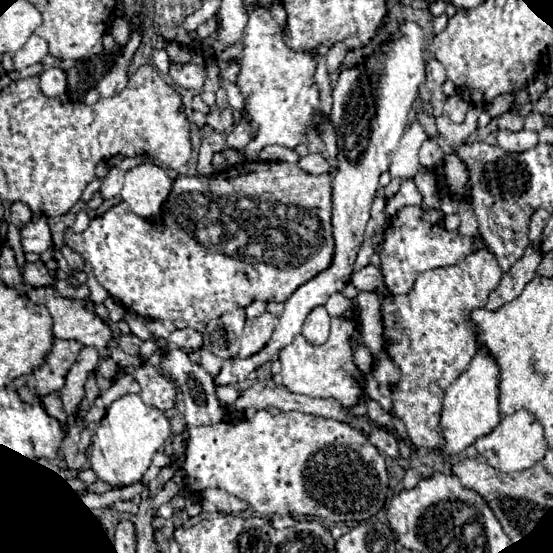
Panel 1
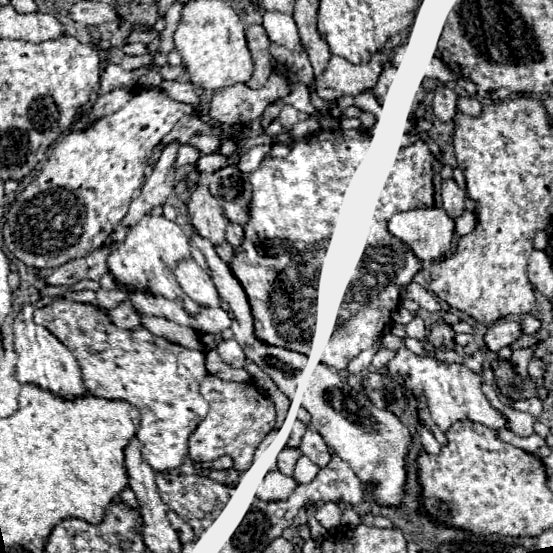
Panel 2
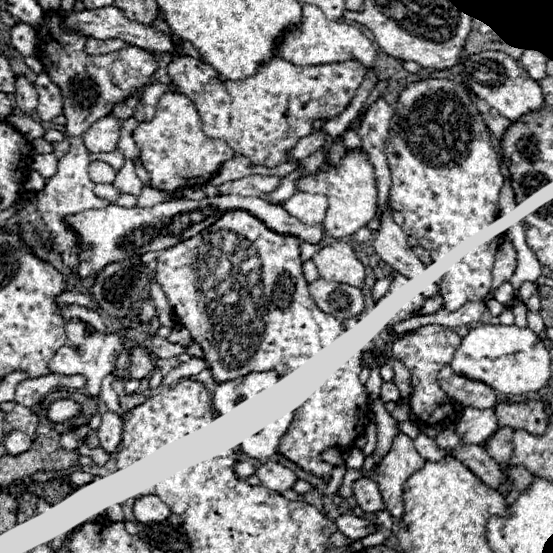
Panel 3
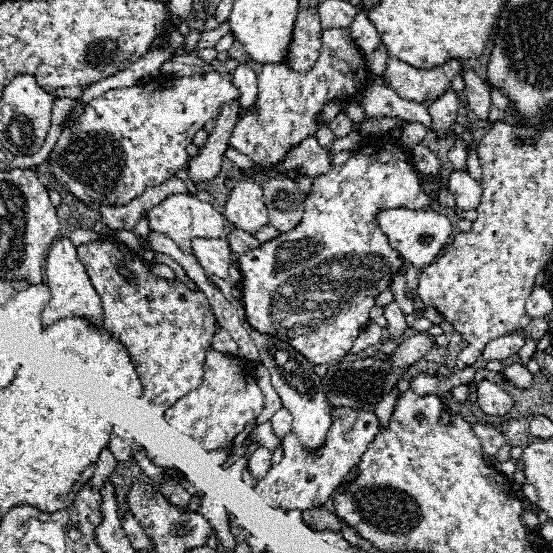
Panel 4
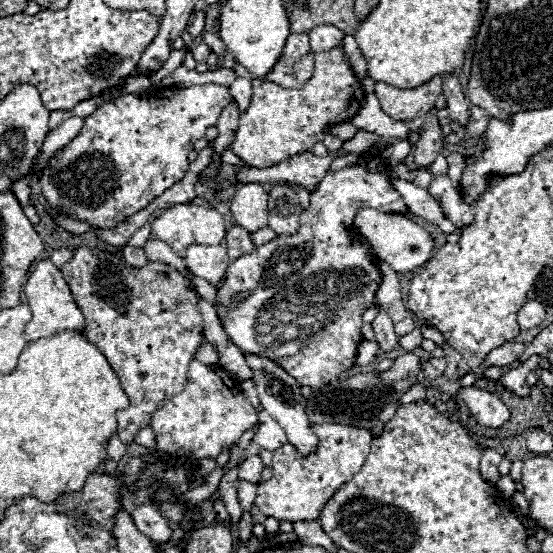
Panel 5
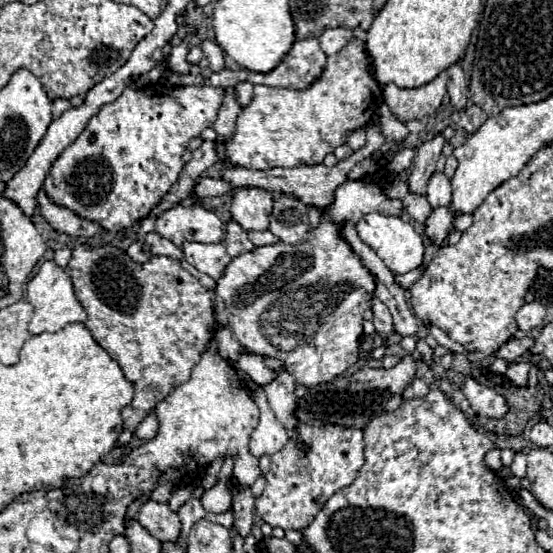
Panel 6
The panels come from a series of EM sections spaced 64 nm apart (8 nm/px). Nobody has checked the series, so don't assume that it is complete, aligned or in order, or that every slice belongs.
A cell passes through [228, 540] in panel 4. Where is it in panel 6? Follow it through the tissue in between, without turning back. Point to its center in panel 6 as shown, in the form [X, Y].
[270, 436]

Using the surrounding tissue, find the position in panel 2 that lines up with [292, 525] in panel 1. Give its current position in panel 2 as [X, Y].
[38, 156]

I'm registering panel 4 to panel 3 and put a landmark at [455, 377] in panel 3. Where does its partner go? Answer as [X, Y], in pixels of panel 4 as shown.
[303, 55]

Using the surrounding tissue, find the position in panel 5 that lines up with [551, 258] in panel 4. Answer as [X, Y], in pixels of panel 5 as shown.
[541, 273]

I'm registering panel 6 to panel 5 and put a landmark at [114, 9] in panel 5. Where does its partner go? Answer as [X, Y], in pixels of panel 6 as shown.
[109, 1]

